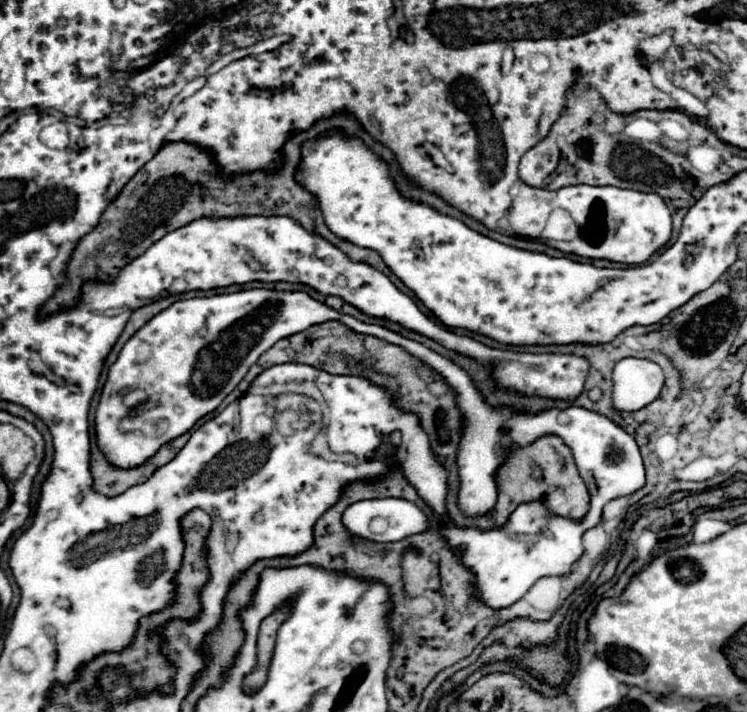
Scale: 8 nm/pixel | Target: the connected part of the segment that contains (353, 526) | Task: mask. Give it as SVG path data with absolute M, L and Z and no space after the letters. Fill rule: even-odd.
M377 499L363 501L363 505L365 507L361 507L361 517L351 515L347 509L342 519L343 525L347 525L353 535L363 535L365 539L387 543L415 533L425 533L429 529L427 515L415 503L409 503L405 499ZM375 517L383 517L383 533L375 533L371 529Z

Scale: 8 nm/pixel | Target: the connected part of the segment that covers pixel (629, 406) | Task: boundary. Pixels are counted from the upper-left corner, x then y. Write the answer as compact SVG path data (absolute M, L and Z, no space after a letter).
M625 357L613 371L613 405L619 411L633 412L657 399L663 387L663 371L649 359Z

